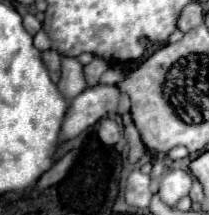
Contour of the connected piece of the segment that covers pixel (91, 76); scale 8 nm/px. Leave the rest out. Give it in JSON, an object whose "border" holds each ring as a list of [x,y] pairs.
{"border":[[[93,58],[93,62],[89,66],[85,66],[85,78],[87,78],[87,86],[95,86],[99,82],[99,76],[103,74],[103,70],[107,70],[109,64],[101,58]]]}

